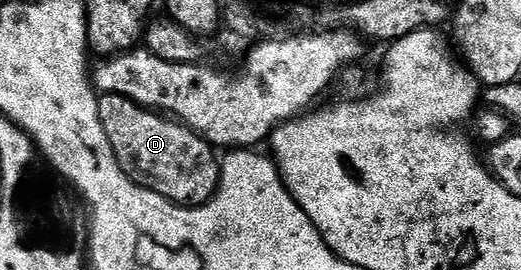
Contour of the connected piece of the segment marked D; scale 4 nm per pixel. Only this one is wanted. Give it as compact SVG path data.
M112 93L99 97L99 114L105 135L109 135L113 155L121 171L125 171L133 183L160 193L177 205L188 207L204 205L215 194L219 186L221 161L216 150L198 133L162 113Z

